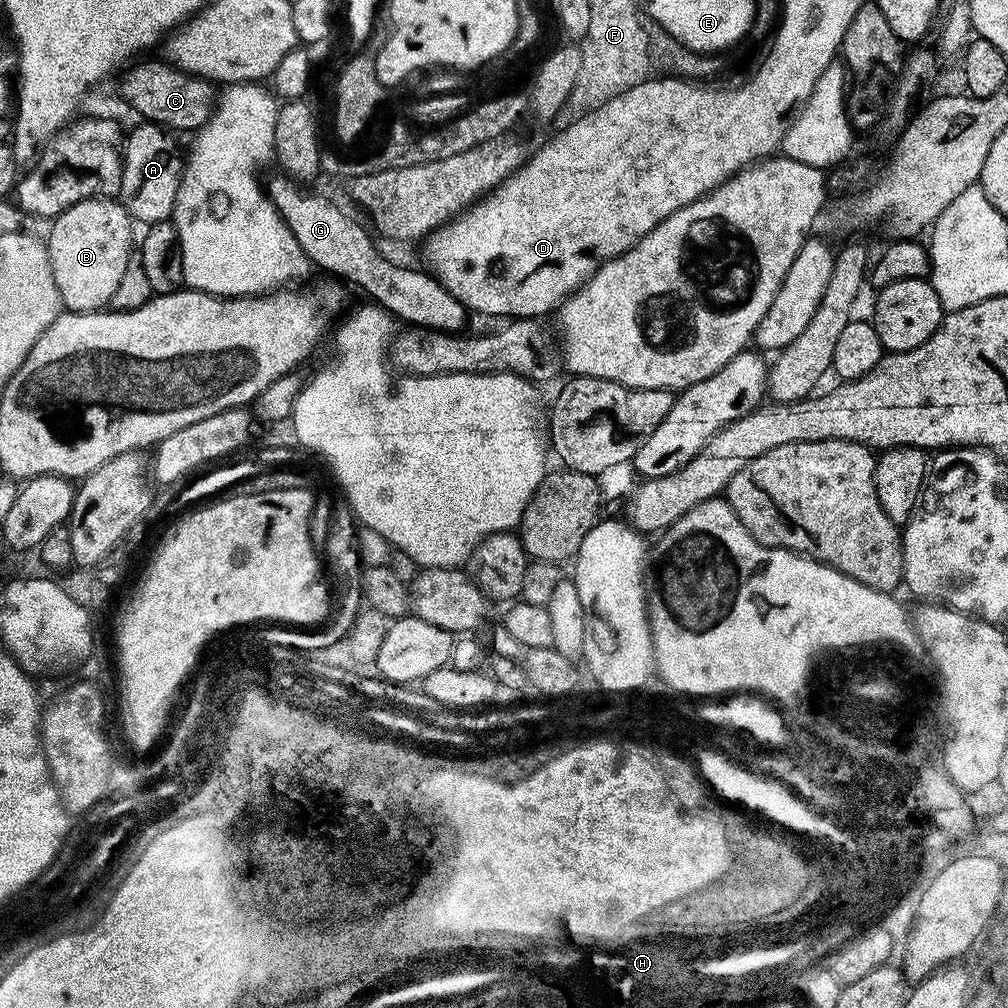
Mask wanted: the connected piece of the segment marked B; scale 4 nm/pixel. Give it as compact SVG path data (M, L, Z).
M97 198L70 206L70 210L55 217L51 224L46 247L61 305L69 312L107 309L114 290L118 290L118 282L122 282L122 274L126 274L128 261L134 256L132 217L119 199Z

